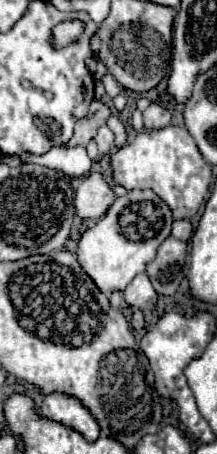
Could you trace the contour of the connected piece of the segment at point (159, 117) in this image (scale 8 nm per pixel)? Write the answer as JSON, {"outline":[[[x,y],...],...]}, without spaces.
{"outline":[[[153,103],[143,111],[143,121],[145,121],[145,129],[167,127],[171,123],[171,111]]]}

